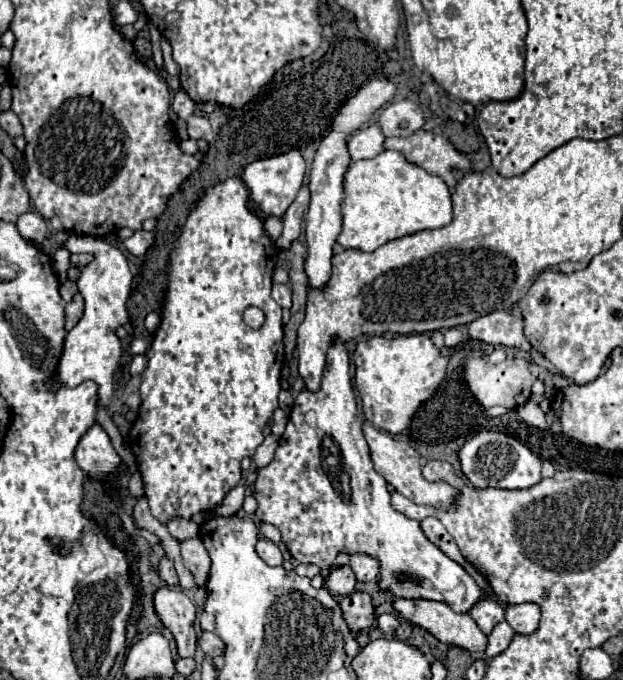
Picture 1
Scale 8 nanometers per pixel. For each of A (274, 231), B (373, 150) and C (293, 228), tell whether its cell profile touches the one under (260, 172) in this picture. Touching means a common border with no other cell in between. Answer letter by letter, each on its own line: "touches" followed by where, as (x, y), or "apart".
A: touches (274, 216)
B: apart
C: touches (292, 201)

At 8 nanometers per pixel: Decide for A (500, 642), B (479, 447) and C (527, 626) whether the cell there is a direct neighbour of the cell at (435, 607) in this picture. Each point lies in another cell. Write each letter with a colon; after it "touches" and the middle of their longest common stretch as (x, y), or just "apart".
A: touches (486, 645)
B: apart
C: apart

